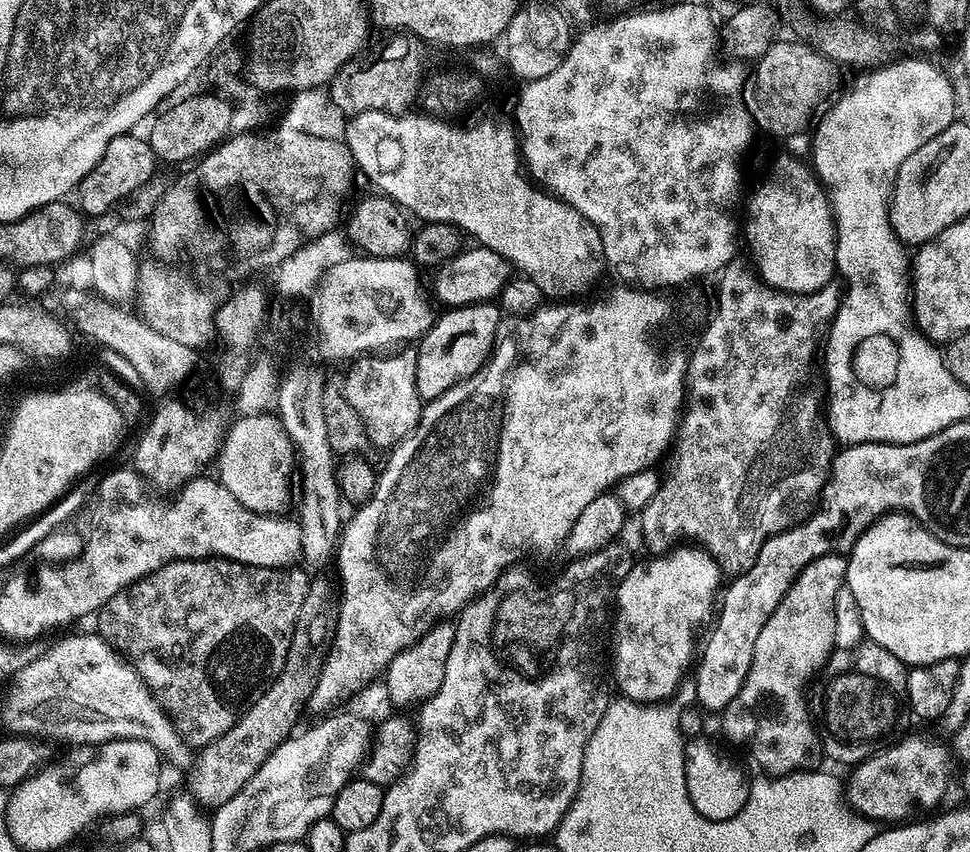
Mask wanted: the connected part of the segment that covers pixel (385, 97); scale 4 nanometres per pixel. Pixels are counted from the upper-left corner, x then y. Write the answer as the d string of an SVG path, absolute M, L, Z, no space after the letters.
M396 34L392 41L367 64L364 58L348 60L337 70L327 85L328 96L340 113L349 117L363 112L394 112L403 114L413 107L425 73L421 41L415 36Z

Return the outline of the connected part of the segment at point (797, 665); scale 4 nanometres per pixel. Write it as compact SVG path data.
M829 552L810 562L798 574L798 578L786 590L782 602L778 602L778 610L770 614L766 626L762 626L762 634L758 634L755 643L754 658L750 666L750 674L728 707L723 709L724 732L741 749L752 743L756 756L768 768L775 769L775 777L786 772L803 769L804 764L812 756L812 751L818 748L818 732L812 729L812 720L808 717L808 708L804 705L804 687L808 679L816 671L827 665L829 656L836 648L834 642L834 594L845 587L848 579L848 556Z

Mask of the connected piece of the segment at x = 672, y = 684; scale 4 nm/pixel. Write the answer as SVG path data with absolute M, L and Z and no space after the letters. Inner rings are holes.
M676 546L648 559L652 560L646 561L645 564L633 563L630 574L626 574L626 578L616 590L614 625L610 630L610 664L614 669L615 683L619 691L620 688L624 691L621 693L627 699L656 706L661 702L671 701L668 699L675 694L676 687L684 680L684 675L687 672L689 675L697 659L696 635L704 623L707 625L713 619L714 609L718 604L718 593L722 588L722 565L703 546Z

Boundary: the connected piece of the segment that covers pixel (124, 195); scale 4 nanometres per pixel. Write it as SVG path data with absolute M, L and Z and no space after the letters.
M125 134L114 138L110 146L106 146L106 154L102 154L94 170L90 170L90 174L82 178L78 189L78 207L85 217L97 218L113 211L119 200L127 201L157 175L155 172L158 161L152 153L152 147L143 135L136 135Z

